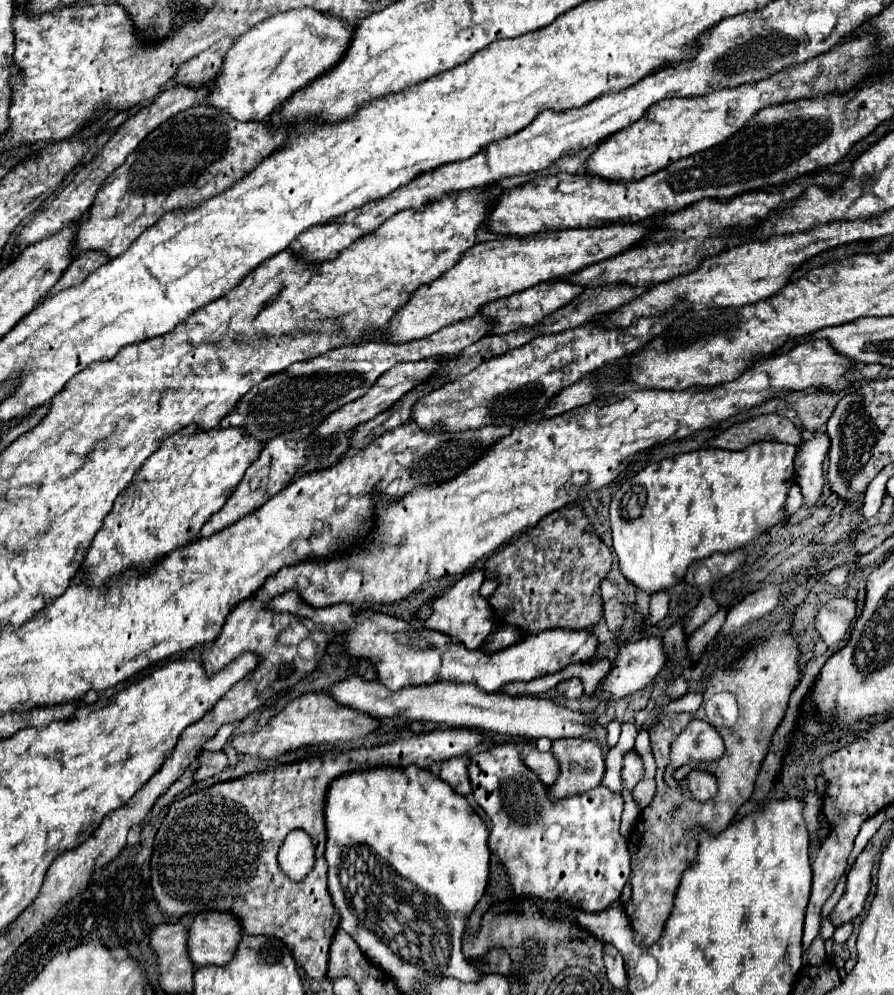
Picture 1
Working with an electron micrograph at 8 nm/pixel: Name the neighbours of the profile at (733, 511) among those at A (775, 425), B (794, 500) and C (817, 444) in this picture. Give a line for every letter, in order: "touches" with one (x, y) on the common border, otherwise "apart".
A: touches (751, 444)
B: touches (784, 502)
C: touches (793, 465)

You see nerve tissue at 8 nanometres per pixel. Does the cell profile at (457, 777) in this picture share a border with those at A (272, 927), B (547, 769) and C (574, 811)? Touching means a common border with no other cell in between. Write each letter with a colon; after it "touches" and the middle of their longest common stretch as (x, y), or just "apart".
A: touches (452, 757)
B: apart
C: touches (468, 775)

